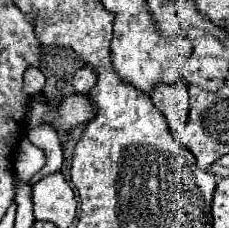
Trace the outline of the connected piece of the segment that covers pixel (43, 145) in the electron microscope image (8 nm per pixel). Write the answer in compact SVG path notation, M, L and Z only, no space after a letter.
M40 125L28 132L32 143L46 154L45 166L35 175L31 182L38 182L48 174L61 170L63 152L57 132L50 125Z

